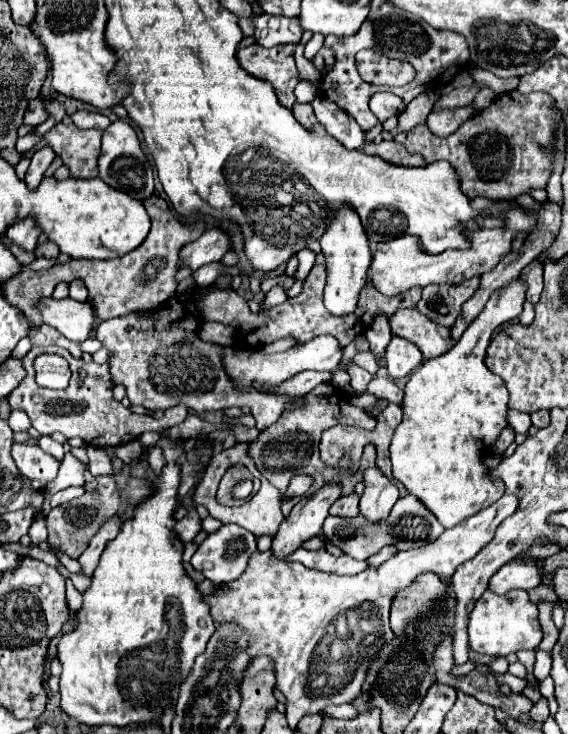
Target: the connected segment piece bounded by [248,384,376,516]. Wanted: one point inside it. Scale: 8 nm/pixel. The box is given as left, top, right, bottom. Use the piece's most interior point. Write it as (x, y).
(290, 447)

